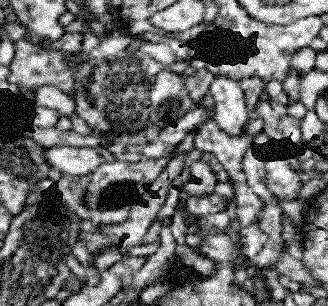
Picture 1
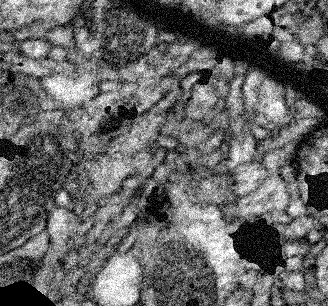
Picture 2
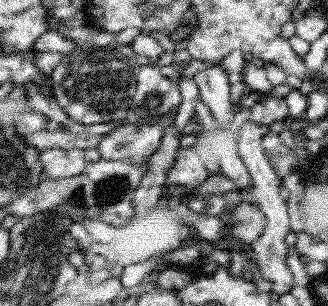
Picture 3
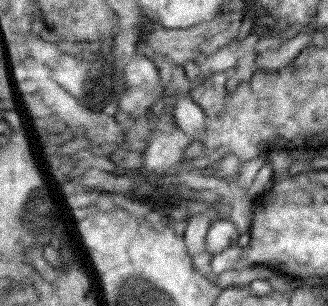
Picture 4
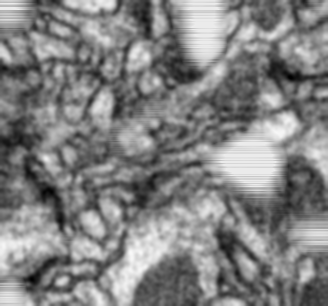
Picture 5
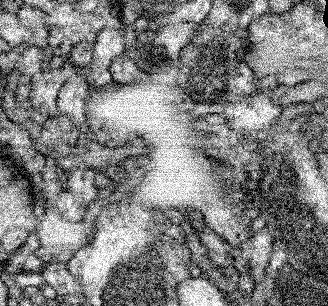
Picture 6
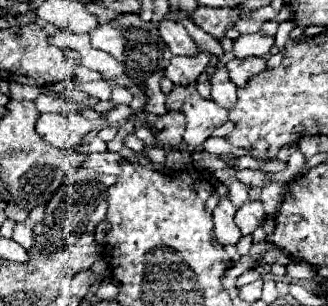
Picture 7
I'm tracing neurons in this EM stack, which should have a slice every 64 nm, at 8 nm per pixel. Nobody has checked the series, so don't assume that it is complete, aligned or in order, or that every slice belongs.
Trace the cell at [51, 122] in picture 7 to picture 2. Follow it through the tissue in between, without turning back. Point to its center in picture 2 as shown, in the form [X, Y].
[76, 89]

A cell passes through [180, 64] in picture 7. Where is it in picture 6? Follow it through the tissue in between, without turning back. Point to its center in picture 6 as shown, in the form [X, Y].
[123, 70]

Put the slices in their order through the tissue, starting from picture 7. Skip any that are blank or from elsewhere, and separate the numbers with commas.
7, 4, 5, 6, 2, 1, 3

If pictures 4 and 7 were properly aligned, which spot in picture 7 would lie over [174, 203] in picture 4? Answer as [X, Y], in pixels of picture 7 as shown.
[204, 181]

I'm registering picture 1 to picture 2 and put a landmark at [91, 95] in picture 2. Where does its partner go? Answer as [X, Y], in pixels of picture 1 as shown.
[97, 163]

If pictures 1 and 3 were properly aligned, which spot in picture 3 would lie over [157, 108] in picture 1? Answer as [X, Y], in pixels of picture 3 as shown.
[142, 97]

